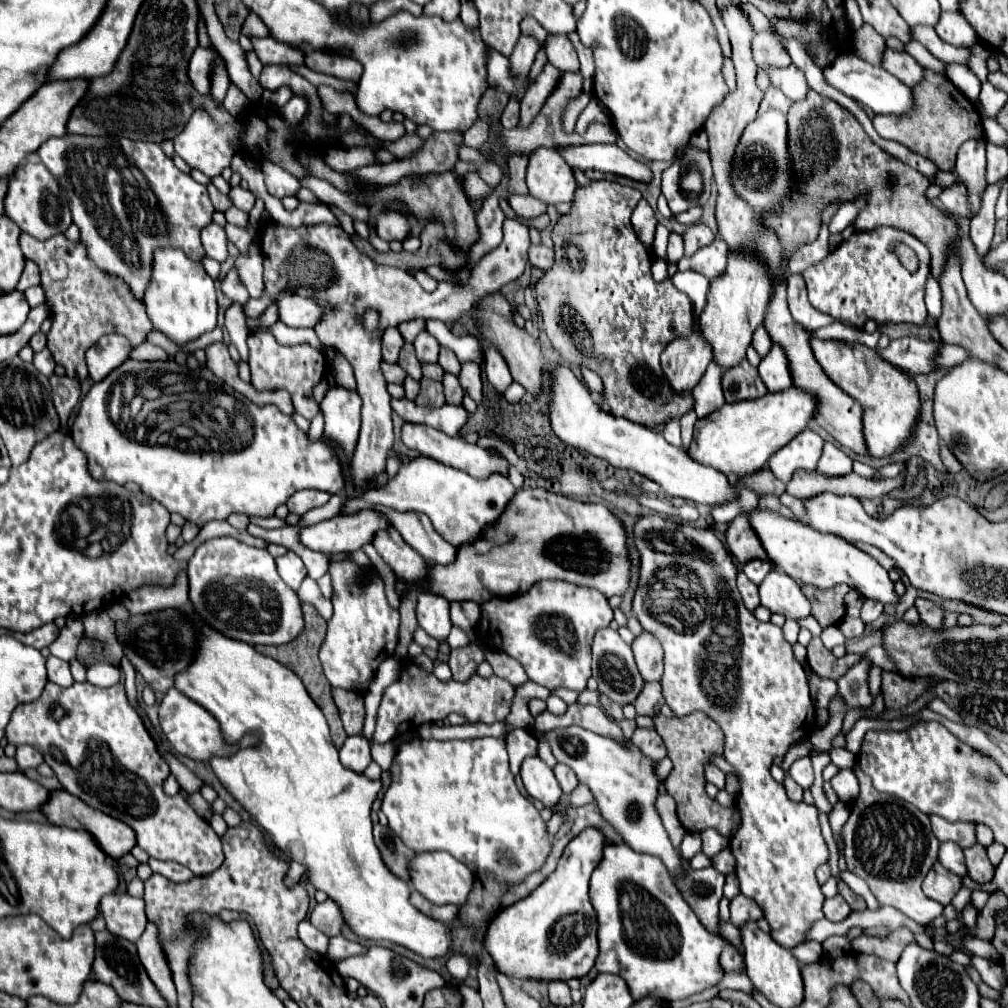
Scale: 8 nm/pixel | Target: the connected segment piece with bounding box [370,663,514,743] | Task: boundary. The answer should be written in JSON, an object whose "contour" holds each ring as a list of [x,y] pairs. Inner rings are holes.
{"contour":[[[410,663],[410,665],[402,667],[398,681],[392,683],[384,691],[382,703],[380,703],[380,709],[376,715],[376,731],[370,739],[370,743],[374,743],[374,741],[386,743],[400,733],[420,727],[422,723],[442,721],[448,717],[448,713],[458,713],[468,723],[492,725],[496,721],[506,719],[506,715],[510,713],[512,701],[514,701],[514,687],[510,683],[506,683],[504,679],[498,679],[496,675],[492,675],[488,679],[474,675],[466,683],[458,683],[458,681],[442,683],[434,675],[426,675],[414,663]]]}

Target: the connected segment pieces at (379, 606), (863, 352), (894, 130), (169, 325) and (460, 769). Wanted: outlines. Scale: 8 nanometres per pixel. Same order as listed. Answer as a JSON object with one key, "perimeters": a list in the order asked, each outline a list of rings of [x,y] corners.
{"perimeters":[[[[336,561],[330,563],[330,573],[334,583],[334,615],[328,621],[328,633],[322,643],[322,651],[319,651],[319,659],[332,687],[356,689],[358,685],[372,681],[378,665],[396,653],[400,613],[388,603],[384,583],[378,575],[370,575],[370,579],[364,583],[364,589],[360,589],[358,577],[362,577],[364,571],[358,565],[350,561]]],[[[810,339],[810,345],[816,361],[832,379],[832,383],[862,405],[862,433],[868,453],[874,457],[884,457],[892,455],[900,445],[904,445],[914,431],[920,411],[914,379],[910,379],[910,375],[906,375],[904,371],[898,371],[898,367],[886,363],[874,349],[860,343]]],[[[926,69],[926,79],[914,87],[916,111],[896,117],[896,115],[876,115],[874,127],[884,139],[898,141],[910,151],[920,153],[936,163],[942,171],[952,171],[958,147],[968,139],[984,139],[982,117],[976,111],[976,105],[968,101],[944,75],[936,75]]],[[[164,247],[154,253],[154,273],[146,289],[144,305],[154,329],[162,331],[178,347],[216,327],[218,303],[214,281],[200,263],[188,259],[180,249]]],[[[414,739],[398,747],[390,775],[392,783],[382,799],[382,811],[388,817],[390,829],[412,851],[446,851],[470,867],[476,875],[492,875],[494,881],[508,887],[520,885],[544,867],[552,851],[552,839],[538,809],[518,791],[514,783],[504,739]]]]}

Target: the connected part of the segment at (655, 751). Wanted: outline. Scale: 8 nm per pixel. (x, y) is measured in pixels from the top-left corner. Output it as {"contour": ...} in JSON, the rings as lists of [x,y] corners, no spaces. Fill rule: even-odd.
{"contour":[[[636,727],[634,735],[632,735],[632,743],[638,745],[644,755],[648,755],[648,757],[652,757],[652,759],[656,759],[656,761],[660,761],[660,759],[664,759],[664,757],[668,755],[662,737],[660,737],[658,731],[654,731],[654,729]]]}

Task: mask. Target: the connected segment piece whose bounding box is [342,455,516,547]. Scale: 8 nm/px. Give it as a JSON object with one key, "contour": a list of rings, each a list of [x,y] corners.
{"contour":[[[426,455],[414,457],[408,465],[402,465],[398,475],[378,489],[374,495],[370,489],[360,497],[352,497],[344,503],[342,513],[356,513],[360,509],[372,507],[372,497],[376,503],[398,511],[420,511],[426,513],[434,529],[454,547],[474,541],[486,523],[494,523],[514,497],[516,487],[504,475],[490,475],[490,479],[474,479],[460,469],[444,465]]]}

